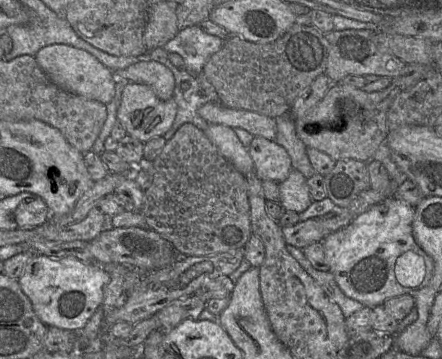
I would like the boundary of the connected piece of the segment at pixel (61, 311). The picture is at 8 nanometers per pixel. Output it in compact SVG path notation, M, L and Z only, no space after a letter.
M35 254L24 266L18 283L43 324L76 332L83 329L96 309L102 306L105 287L110 280L109 272L98 264L75 257Z

